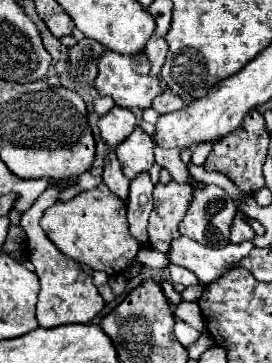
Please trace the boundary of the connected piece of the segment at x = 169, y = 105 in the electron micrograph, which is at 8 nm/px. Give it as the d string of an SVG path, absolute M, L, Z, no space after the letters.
M164 90L152 104L152 108L158 112L158 114L166 114L166 112L174 112L174 110L180 110L184 106L184 100L178 98L176 94L172 94L170 90Z

